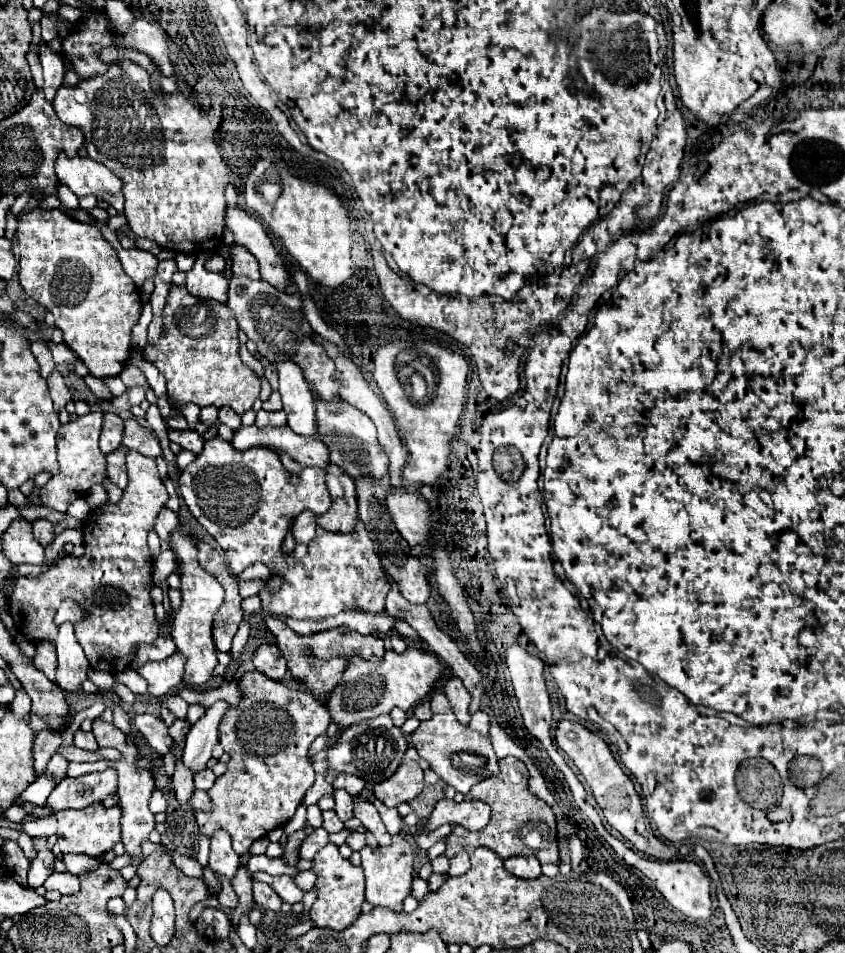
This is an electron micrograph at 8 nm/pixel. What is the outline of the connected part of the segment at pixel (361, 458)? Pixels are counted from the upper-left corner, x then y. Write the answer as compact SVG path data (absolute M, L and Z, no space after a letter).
M314 394L314 408L318 416L318 436L328 446L332 464L340 466L352 478L358 476L382 478L388 472L388 456L378 444L374 422L364 412L346 404L344 400L338 400L338 408L334 408L334 404L326 404L316 394Z

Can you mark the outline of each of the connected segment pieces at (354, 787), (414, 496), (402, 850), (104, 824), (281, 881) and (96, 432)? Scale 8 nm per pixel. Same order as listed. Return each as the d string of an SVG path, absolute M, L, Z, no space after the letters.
M338 774L338 778L334 780L334 788L344 788L348 794L354 796L364 788L364 780L352 774Z
M390 492L386 504L400 536L411 548L428 542L430 506L418 492Z
M398 834L390 846L378 846L376 850L364 846L360 850L362 856L362 870L366 876L366 902L372 906L386 906L390 910L402 912L402 900L410 894L412 884L412 870L414 870L414 848L408 840Z
M92 804L82 810L62 810L54 814L58 820L58 846L62 854L86 854L86 856L102 856L120 842L120 808L104 808L102 804Z
M254 872L252 874L252 880L258 880L258 882L266 882L268 886L272 886L276 890L276 894L288 902L288 904L296 904L302 900L304 892L294 884L294 878L292 876L270 876L266 872Z
M90 412L78 420L70 420L66 426L60 426L58 432L58 464L60 470L40 488L40 502L58 512L66 508L80 496L84 496L90 486L100 484L106 478L106 456L98 448L98 438L102 430L102 412Z

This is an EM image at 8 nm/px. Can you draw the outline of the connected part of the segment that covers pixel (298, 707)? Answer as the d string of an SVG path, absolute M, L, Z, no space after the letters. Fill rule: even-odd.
M260 672L244 674L238 684L244 690L244 698L236 708L230 708L220 724L220 744L226 754L230 754L228 770L224 776L216 778L214 786L208 790L212 800L212 810L196 810L194 818L198 828L212 836L216 830L226 830L232 836L232 846L236 854L246 854L254 840L266 836L266 832L286 824L296 808L302 804L306 790L314 784L314 770L308 762L310 744L328 730L330 714L324 704L310 692L290 688L282 682L274 682Z

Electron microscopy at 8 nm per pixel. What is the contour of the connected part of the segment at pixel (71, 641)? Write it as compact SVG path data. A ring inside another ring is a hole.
M64 622L58 628L56 638L58 650L58 668L56 668L56 684L66 692L76 692L80 684L86 680L86 672L90 668L82 646L74 636L74 624Z

